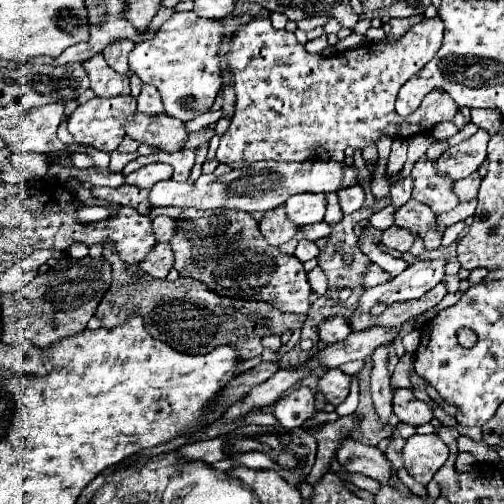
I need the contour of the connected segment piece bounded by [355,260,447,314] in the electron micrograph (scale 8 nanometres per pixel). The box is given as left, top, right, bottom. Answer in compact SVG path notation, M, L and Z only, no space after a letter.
M423 260L411 264L405 272L401 272L391 282L385 282L375 288L367 288L359 300L357 314L369 312L377 302L393 304L397 300L415 300L425 292L435 288L445 276L447 260Z

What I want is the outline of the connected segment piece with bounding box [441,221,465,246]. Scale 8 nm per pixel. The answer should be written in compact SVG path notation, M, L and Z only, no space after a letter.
M464 221L458 222L446 228L444 235L442 236L442 246L449 246L452 242L458 239L460 233L465 228Z

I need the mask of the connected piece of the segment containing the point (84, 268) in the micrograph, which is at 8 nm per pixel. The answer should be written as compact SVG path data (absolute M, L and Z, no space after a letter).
M91 256L83 260L63 258L49 272L39 274L31 284L13 292L1 294L1 322L5 344L25 344L29 340L35 346L49 348L63 338L75 336L85 330L89 318L95 314L101 298L109 288L109 262L93 260Z

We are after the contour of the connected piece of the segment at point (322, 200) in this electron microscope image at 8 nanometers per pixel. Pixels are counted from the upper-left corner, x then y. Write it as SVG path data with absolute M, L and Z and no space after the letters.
M305 192L301 196L291 196L285 202L287 216L293 220L297 226L307 226L321 222L325 216L325 206L327 206L327 196L325 194L315 194L315 192Z

